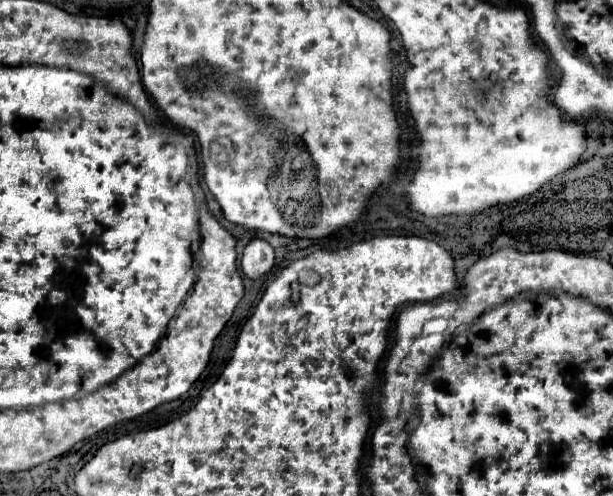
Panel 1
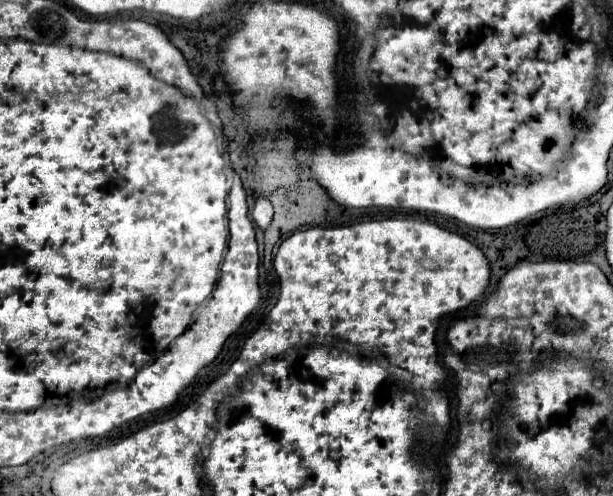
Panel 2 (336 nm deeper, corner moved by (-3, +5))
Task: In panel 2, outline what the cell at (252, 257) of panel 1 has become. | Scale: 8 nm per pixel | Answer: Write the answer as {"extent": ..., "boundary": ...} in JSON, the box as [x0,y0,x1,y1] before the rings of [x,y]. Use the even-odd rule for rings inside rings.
{"extent":[252,198,274,230],"boundary":[[[258,198],[256,204],[254,204],[254,210],[252,210],[252,218],[262,230],[266,230],[270,226],[272,214],[274,214],[274,210],[272,210],[270,200],[268,198]]]}

